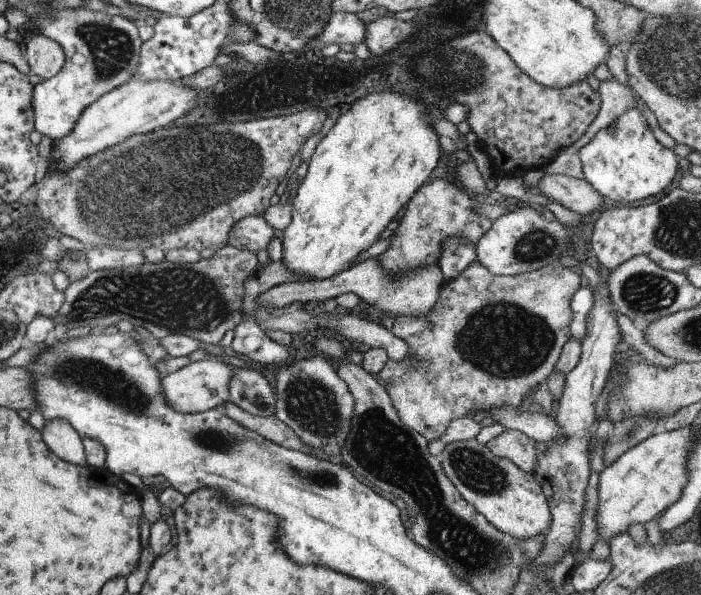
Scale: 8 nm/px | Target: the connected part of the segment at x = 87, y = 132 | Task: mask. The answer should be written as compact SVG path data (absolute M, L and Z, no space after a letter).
M133 78L129 79L126 83L99 96L95 102L91 102L73 124L73 130L61 140L53 141L49 148L49 158L45 160L48 161L47 170L49 168L53 168L55 172L71 170L77 162L103 152L105 148L121 144L129 136L144 135L156 128L166 128L173 120L187 114L197 104L198 92L179 84L176 80L139 82Z

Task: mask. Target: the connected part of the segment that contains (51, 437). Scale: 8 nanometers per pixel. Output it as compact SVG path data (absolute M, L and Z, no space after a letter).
M45 420L40 432L45 446L66 463L88 466L82 439L67 420Z

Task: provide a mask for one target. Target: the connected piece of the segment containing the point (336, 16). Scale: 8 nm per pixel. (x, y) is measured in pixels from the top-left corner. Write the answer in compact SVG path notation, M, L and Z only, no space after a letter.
M332 12L327 24L315 36L312 45L363 44L365 23L353 13Z

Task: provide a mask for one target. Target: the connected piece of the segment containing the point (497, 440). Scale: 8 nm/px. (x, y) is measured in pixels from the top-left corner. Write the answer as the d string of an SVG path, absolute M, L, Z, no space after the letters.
M515 429L503 430L484 445L495 456L507 458L523 472L533 473L537 466L537 450L534 440Z

